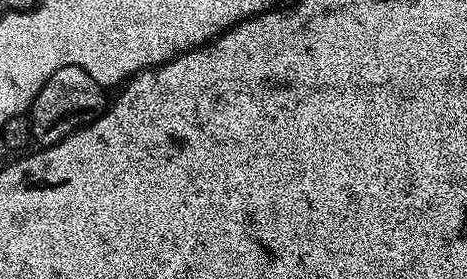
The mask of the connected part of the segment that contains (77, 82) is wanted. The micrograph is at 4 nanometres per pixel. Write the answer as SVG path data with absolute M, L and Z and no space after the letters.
M61 67L61 71L53 71L49 79L35 96L29 110L31 136L34 144L39 147L56 145L71 133L76 133L83 126L94 121L105 108L103 101L104 86L95 82L81 67Z

